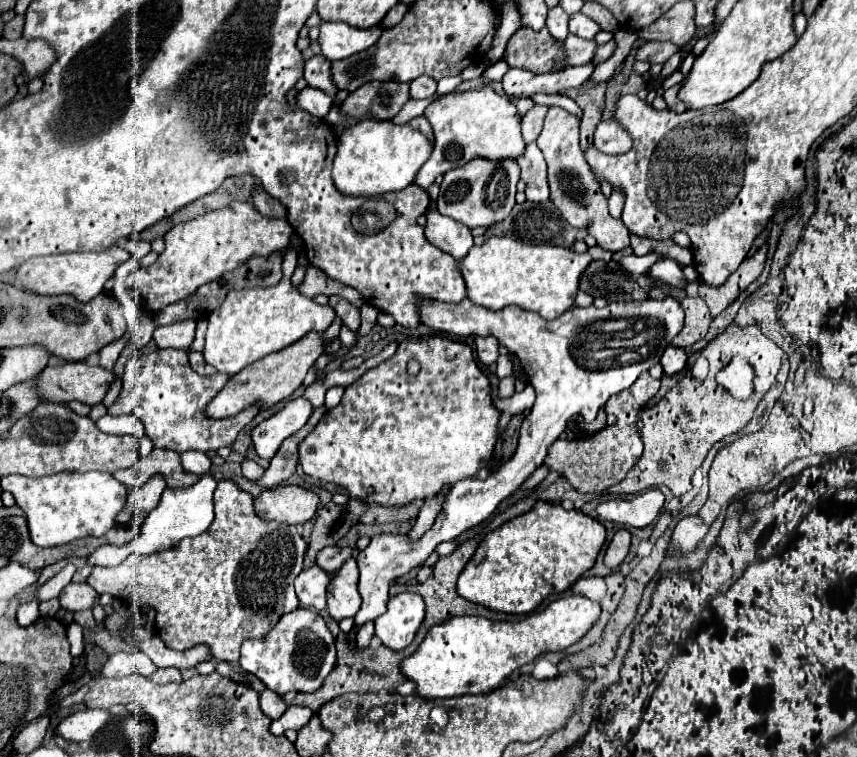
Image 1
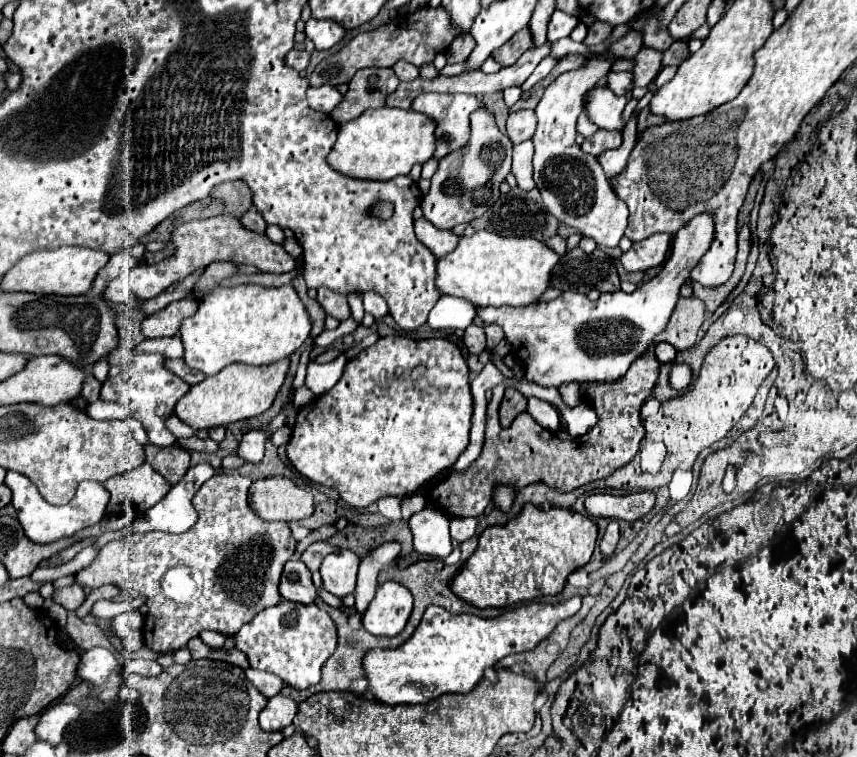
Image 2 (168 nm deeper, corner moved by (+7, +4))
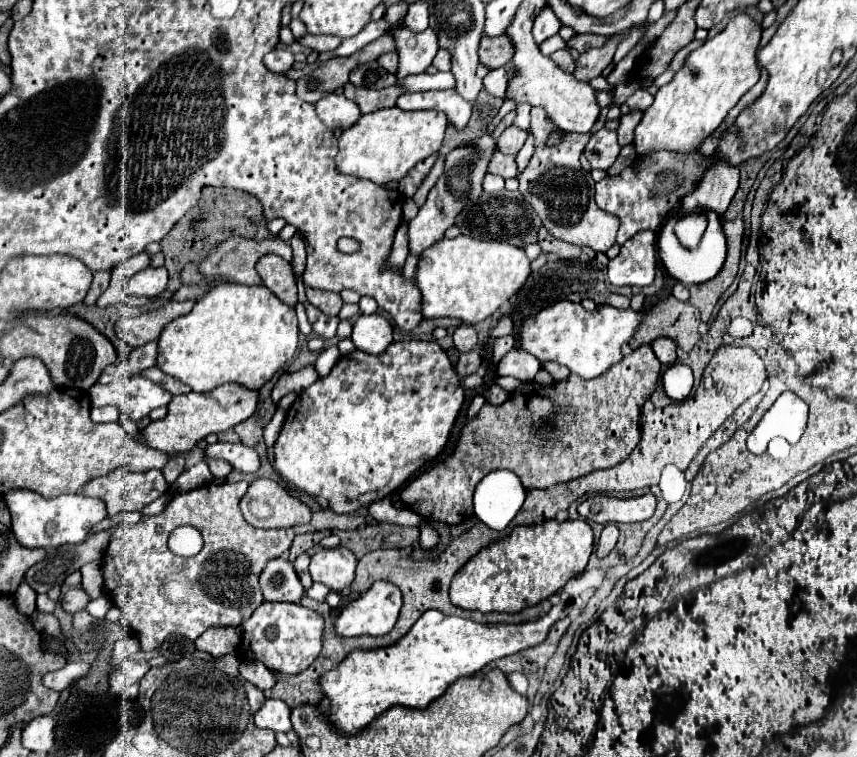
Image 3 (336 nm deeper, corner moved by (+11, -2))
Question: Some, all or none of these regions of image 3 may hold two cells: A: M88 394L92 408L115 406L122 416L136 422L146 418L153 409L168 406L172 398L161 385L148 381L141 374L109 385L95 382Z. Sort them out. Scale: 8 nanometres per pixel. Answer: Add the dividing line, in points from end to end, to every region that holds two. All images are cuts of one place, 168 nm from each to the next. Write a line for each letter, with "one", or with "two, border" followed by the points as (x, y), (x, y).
A: one

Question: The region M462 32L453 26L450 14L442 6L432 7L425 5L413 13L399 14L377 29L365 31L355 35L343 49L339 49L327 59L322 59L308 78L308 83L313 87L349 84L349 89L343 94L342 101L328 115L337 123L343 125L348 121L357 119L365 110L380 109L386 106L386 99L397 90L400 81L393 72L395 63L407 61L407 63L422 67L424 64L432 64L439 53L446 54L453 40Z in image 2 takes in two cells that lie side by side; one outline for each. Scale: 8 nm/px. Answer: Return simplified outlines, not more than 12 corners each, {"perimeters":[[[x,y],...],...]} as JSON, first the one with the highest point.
{"perimeters":[[[442,6],[399,14],[322,59],[313,87],[360,69],[422,67],[462,32]],[[392,68],[357,71],[328,114],[337,126],[386,106]]]}

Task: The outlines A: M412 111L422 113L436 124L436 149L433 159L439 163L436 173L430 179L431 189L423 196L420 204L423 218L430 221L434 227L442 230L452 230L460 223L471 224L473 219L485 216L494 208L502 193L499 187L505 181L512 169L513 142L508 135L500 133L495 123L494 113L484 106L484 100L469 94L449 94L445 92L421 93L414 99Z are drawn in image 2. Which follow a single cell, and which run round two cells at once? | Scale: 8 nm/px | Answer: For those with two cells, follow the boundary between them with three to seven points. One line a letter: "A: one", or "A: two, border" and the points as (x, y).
A: two, border (483, 106), (481, 105), (469, 117), (468, 141), (438, 161)

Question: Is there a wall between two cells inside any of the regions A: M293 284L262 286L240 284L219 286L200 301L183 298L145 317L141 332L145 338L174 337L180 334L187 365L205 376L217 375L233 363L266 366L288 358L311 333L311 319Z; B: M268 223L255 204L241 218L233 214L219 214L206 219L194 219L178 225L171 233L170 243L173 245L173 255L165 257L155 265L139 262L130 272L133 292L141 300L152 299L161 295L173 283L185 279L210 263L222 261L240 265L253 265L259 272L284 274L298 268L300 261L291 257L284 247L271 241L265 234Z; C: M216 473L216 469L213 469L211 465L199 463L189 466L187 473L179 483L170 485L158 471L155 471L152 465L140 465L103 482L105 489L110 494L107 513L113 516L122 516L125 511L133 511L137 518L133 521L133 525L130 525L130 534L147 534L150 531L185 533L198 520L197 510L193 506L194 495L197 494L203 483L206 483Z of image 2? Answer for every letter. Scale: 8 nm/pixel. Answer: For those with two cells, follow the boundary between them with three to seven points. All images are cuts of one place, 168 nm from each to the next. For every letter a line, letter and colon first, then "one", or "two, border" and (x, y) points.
A: two, border (198, 301), (196, 310), (180, 324), (180, 333)
B: two, border (240, 218), (240, 222), (247, 229), (264, 234)
C: two, border (172, 485), (161, 498), (137, 517)

